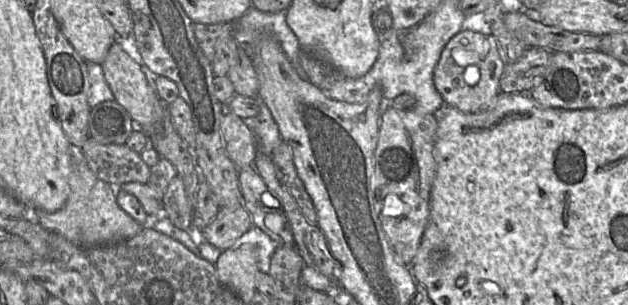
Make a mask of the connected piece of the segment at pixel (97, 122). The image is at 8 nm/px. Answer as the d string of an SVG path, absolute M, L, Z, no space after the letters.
M115 100L102 102L90 111L88 137L99 143L123 145L136 128L128 112Z

